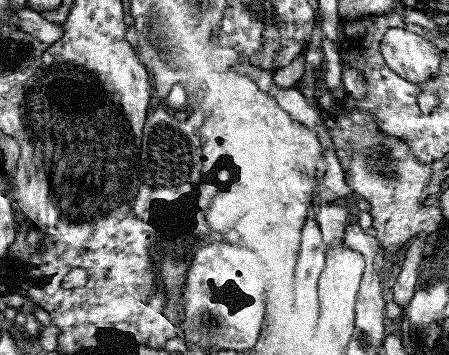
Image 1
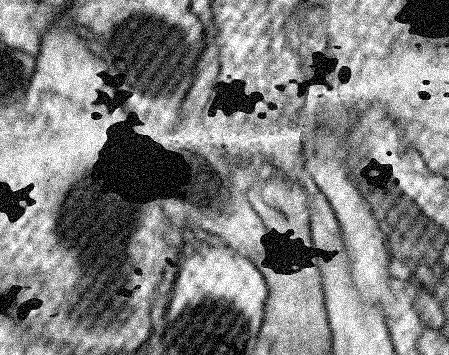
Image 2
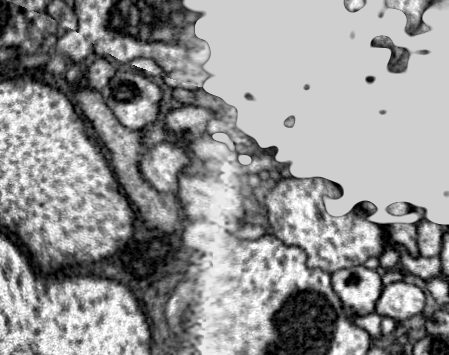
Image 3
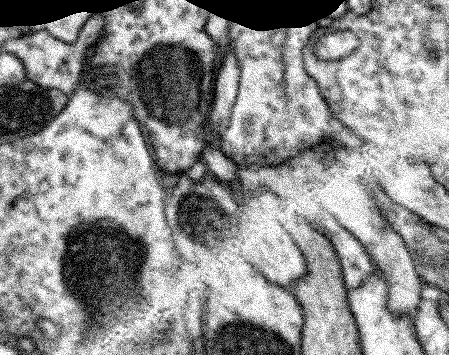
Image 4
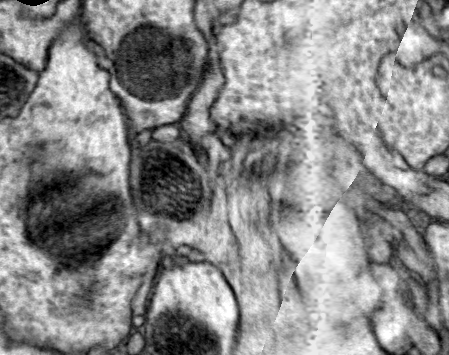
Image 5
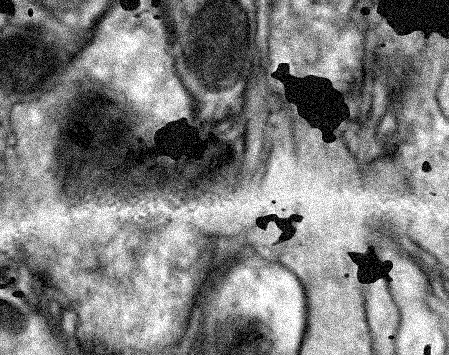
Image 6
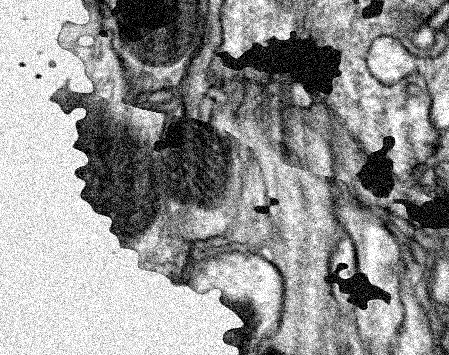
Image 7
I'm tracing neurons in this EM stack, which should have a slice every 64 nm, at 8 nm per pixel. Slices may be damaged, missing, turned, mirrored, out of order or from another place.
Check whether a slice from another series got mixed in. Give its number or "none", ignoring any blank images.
3

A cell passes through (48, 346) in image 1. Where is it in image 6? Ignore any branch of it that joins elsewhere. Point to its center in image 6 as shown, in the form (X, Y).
(69, 320)

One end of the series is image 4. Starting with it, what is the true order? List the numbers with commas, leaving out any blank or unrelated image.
4, 2, 5, 7, 6, 1

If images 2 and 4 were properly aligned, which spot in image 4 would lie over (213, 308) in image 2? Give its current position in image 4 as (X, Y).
(252, 337)

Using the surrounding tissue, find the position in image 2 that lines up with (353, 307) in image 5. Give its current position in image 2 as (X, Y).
(374, 312)

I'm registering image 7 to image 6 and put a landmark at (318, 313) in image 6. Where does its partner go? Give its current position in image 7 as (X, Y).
(293, 295)

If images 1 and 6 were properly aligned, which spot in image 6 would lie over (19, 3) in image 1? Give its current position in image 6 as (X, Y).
(31, 2)

